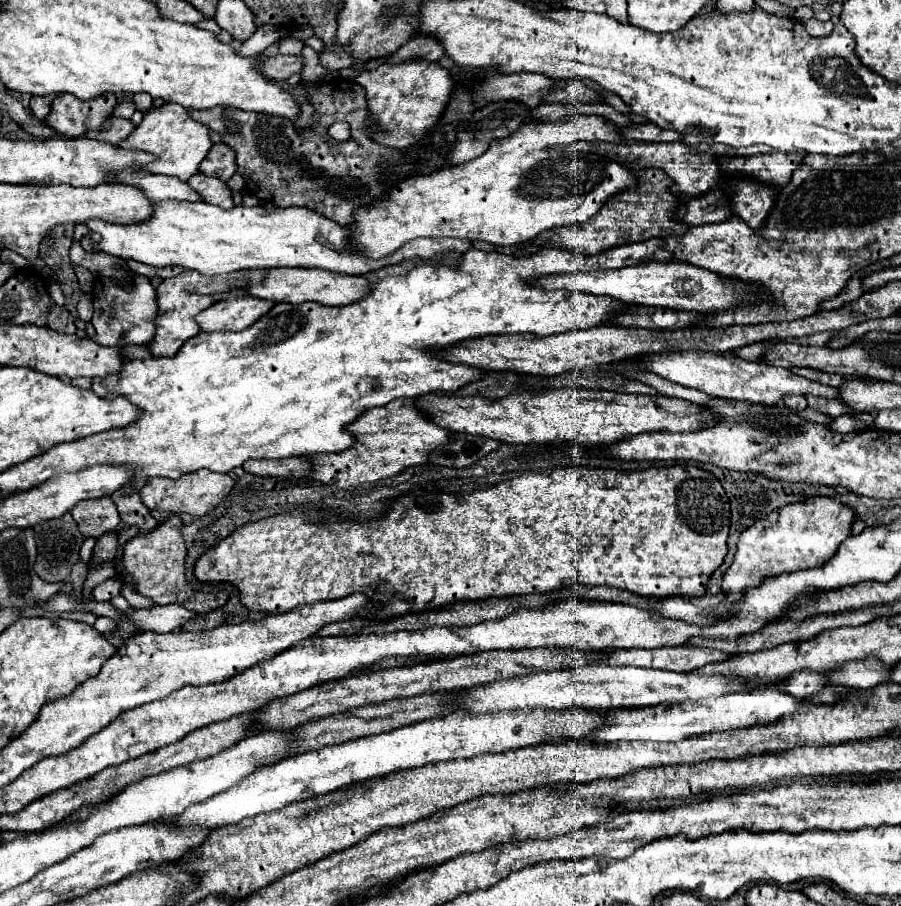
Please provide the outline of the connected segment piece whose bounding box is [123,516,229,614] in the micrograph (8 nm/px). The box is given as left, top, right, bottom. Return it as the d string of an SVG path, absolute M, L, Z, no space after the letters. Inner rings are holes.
M171 516L165 524L155 528L153 532L139 534L123 546L123 566L135 582L135 590L141 596L153 600L153 604L181 604L193 614L207 614L211 610L221 608L229 594L225 590L219 592L193 592L185 580L185 542L181 538L181 518Z

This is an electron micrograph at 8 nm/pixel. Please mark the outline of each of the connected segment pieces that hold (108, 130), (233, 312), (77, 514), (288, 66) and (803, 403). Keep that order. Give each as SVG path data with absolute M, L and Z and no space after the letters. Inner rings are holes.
M111 116L111 118L107 118L105 122L103 122L103 126L101 126L101 130L97 132L89 132L89 134L85 134L87 138L95 138L95 140L101 140L101 142L109 142L109 144L119 144L121 140L125 140L127 136L129 136L129 132L133 132L133 124L129 122L129 120L123 120L123 118L115 118L115 116Z
M239 296L229 300L219 300L211 304L205 312L197 314L197 326L201 332L217 332L217 330L243 330L255 324L273 302L259 300L253 296Z
M109 496L97 500L83 500L73 506L71 516L75 518L79 530L85 538L99 538L107 532L119 528L121 518Z
M271 56L261 60L261 64L257 66L257 72L261 72L263 76L271 78L271 80L287 80L293 74L301 72L301 56Z
M785 396L783 402L785 402L785 406L791 408L793 412L801 412L801 410L807 408L807 400L805 400L803 396Z

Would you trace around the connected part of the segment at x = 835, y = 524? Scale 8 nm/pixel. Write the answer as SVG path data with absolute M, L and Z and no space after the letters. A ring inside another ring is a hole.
M825 496L807 498L803 502L787 504L783 508L773 510L769 516L757 520L753 526L741 532L733 564L723 576L723 591L727 594L743 592L747 588L761 584L761 572L763 580L767 578L767 558L769 558L769 576L779 576L785 572L825 564L825 560L829 560L829 556L837 552L839 544L851 534L853 520L855 520L853 508L841 504L835 498Z

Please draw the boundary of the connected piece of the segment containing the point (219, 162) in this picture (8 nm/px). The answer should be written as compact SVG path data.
M223 142L215 144L209 154L205 156L205 160L199 164L199 172L205 176L215 176L219 180L229 180L235 174L235 152L225 146Z

